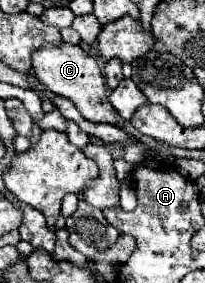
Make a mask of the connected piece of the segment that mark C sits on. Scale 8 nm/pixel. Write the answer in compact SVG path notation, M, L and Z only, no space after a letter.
M61 43L59 47L45 45L45 49L39 49L33 53L33 73L43 85L47 85L53 93L67 97L73 101L73 105L79 109L79 113L91 121L91 123L109 123L115 127L123 127L117 111L107 99L107 89L105 89L105 79L99 69L99 63L95 57L87 55L83 47L79 45L69 45Z

